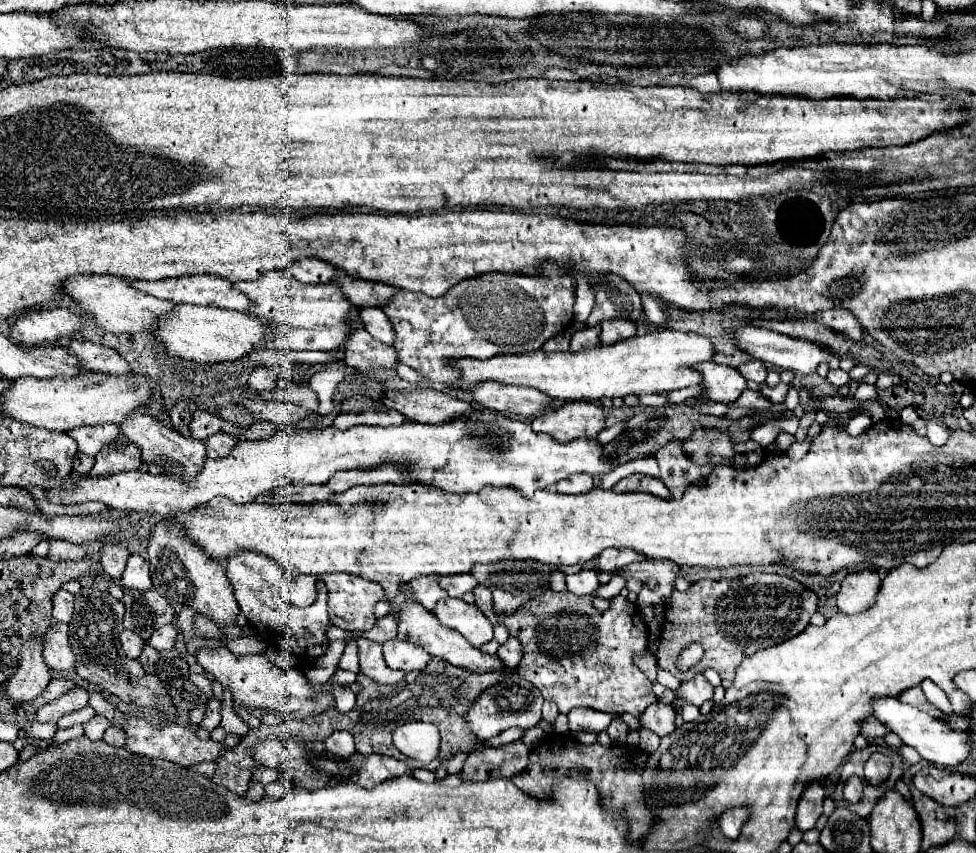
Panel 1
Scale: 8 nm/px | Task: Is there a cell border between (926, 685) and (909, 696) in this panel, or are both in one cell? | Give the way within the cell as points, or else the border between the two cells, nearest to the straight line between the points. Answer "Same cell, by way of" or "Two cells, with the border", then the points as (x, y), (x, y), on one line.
Two cells, with the border (920, 685), (921, 690), (925, 695), (925, 698), (933, 706), (936, 706), (940, 711), (943, 711), (946, 715)

